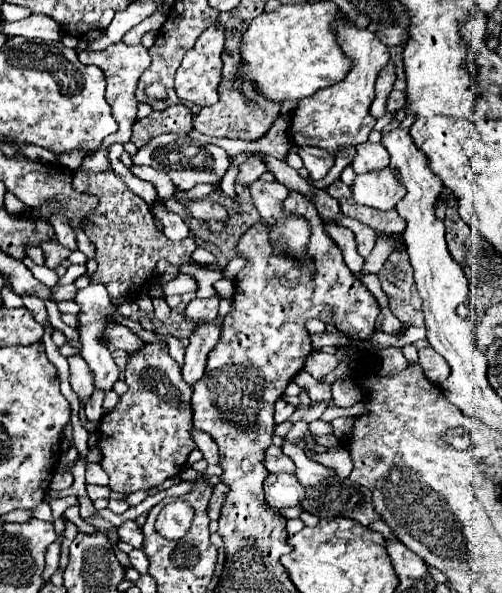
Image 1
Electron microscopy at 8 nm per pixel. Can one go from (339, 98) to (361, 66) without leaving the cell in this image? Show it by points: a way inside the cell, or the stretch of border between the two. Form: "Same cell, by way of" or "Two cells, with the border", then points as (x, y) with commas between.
Same cell, by way of (360, 82)

